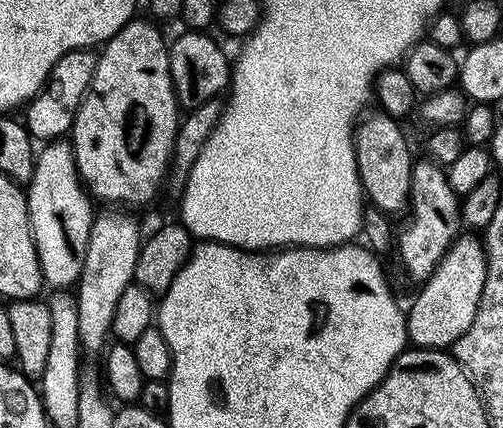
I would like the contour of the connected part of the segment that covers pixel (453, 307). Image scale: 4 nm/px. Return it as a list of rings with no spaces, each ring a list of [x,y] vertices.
[[[469,232],[462,233],[453,239],[432,276],[418,289],[420,292],[406,317],[408,341],[418,349],[445,350],[452,347],[474,323],[485,283],[486,260],[482,239]]]

